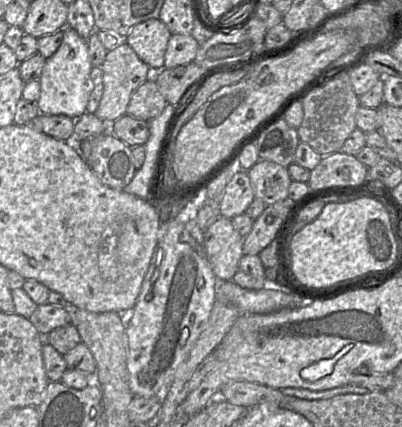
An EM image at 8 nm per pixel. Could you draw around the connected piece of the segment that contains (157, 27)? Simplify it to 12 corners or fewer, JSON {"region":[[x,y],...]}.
{"region":[[155,18],[122,40],[153,73],[165,69],[171,35]]}

